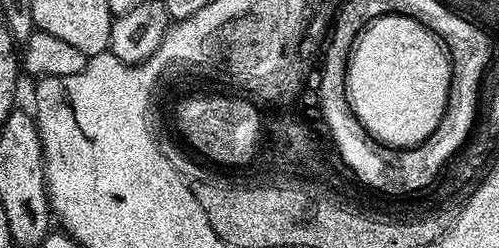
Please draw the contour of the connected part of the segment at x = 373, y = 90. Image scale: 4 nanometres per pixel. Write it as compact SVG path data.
M413 16L373 19L362 24L357 37L352 38L344 65L343 102L348 102L348 112L362 132L378 139L385 149L396 149L395 131L387 127L385 120L375 119L375 115L388 115L395 123L419 123L422 119L431 119L429 123L434 128L441 125L443 115L450 110L454 78L448 38L443 32L431 28L425 18Z

